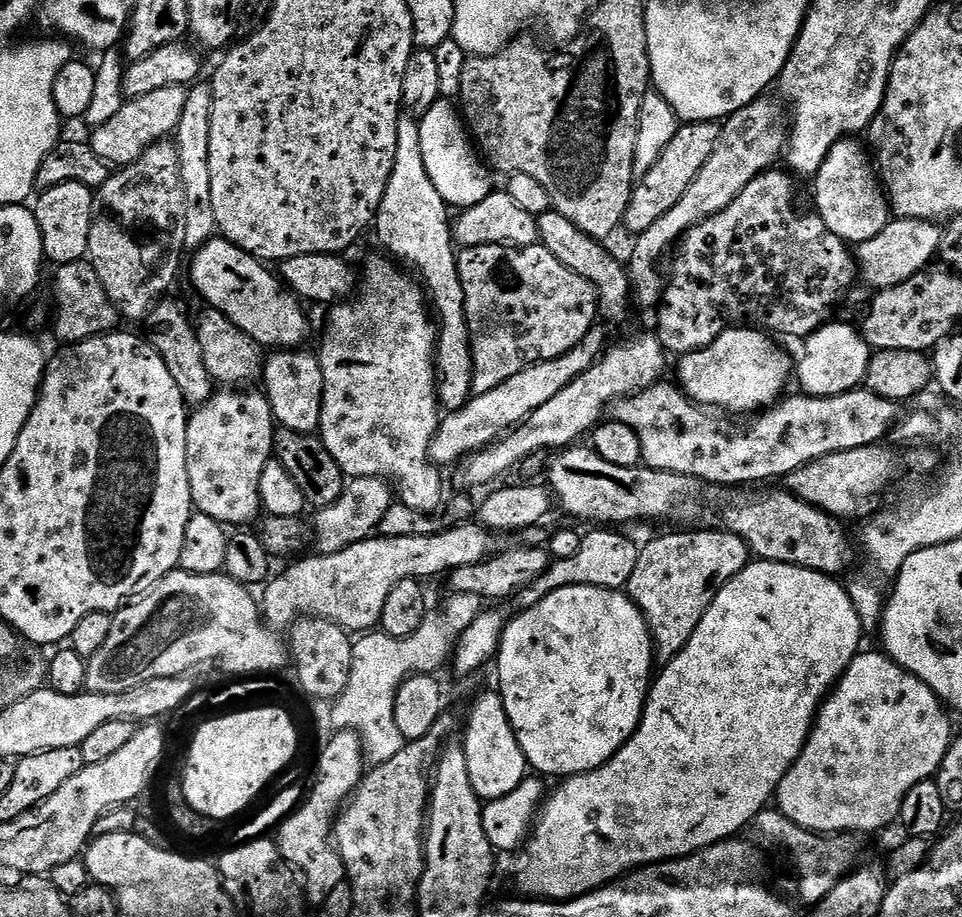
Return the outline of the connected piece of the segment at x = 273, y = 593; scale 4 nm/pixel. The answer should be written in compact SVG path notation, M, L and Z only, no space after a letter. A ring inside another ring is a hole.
M465 522L445 527L433 536L415 536L414 538L386 538L377 535L352 544L349 548L337 553L313 554L297 564L292 564L281 576L273 575L263 589L262 615L271 627L277 630L291 629L301 614L311 614L316 618L331 620L340 624L352 634L363 634L375 629L382 618L382 609L386 606L386 598L390 598L390 590L403 580L425 578L424 576L440 576L450 574L462 566L474 566L496 555L498 551L497 533L485 528L479 522Z

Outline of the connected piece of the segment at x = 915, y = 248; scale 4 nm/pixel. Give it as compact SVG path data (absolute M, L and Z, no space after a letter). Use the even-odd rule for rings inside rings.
M892 218L886 228L880 234L875 235L869 241L862 242L855 249L856 267L861 281L872 287L872 290L893 288L918 274L924 268L929 267L937 259L940 251L940 234L942 228L939 223L930 220L902 220Z

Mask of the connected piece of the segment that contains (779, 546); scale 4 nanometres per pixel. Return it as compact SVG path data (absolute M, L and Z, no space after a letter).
M569 446L563 450L557 451L556 456L552 460L552 465L548 468L548 480L551 491L554 493L555 499L569 512L572 516L577 516L580 520L597 520L600 526L627 526L637 522L657 522L656 520L673 520L676 526L695 526L700 530L723 530L738 534L740 538L748 544L749 553L753 557L761 560L769 560L770 562L778 562L779 564L789 564L790 566L799 566L806 570L814 570L821 572L833 578L843 577L843 572L852 564L852 540L848 537L848 532L843 523L837 517L832 516L829 512L824 512L821 508L816 508L810 502L806 502L802 498L798 498L793 492L781 490L781 492L756 492L760 490L749 490L744 486L725 486L723 484L708 484L704 480L699 480L693 476L686 474L674 474L673 472L663 472L657 468L647 466L637 466L627 468L626 466L614 466L614 462L606 462L606 458L602 458L596 453L595 448L591 446Z

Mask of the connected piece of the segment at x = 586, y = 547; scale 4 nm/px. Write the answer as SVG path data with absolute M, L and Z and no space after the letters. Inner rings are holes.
M596 530L587 533L576 554L561 560L553 559L543 574L529 588L519 593L518 601L521 609L532 608L542 598L549 596L554 590L562 590L570 586L594 586L595 588L627 589L630 574L634 574L634 566L638 566L640 548L628 535L620 530Z

